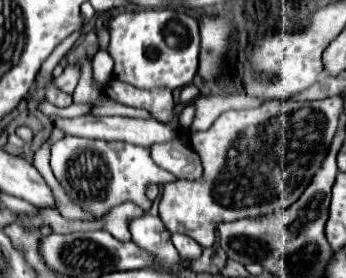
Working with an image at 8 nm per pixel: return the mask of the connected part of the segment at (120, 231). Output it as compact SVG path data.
M129 201L127 203L121 203L121 205L115 205L101 219L97 219L99 221L99 229L109 231L119 241L129 241L131 239L131 233L127 229L127 223L129 223L129 219L139 217L143 213L145 211L139 205L129 203Z

